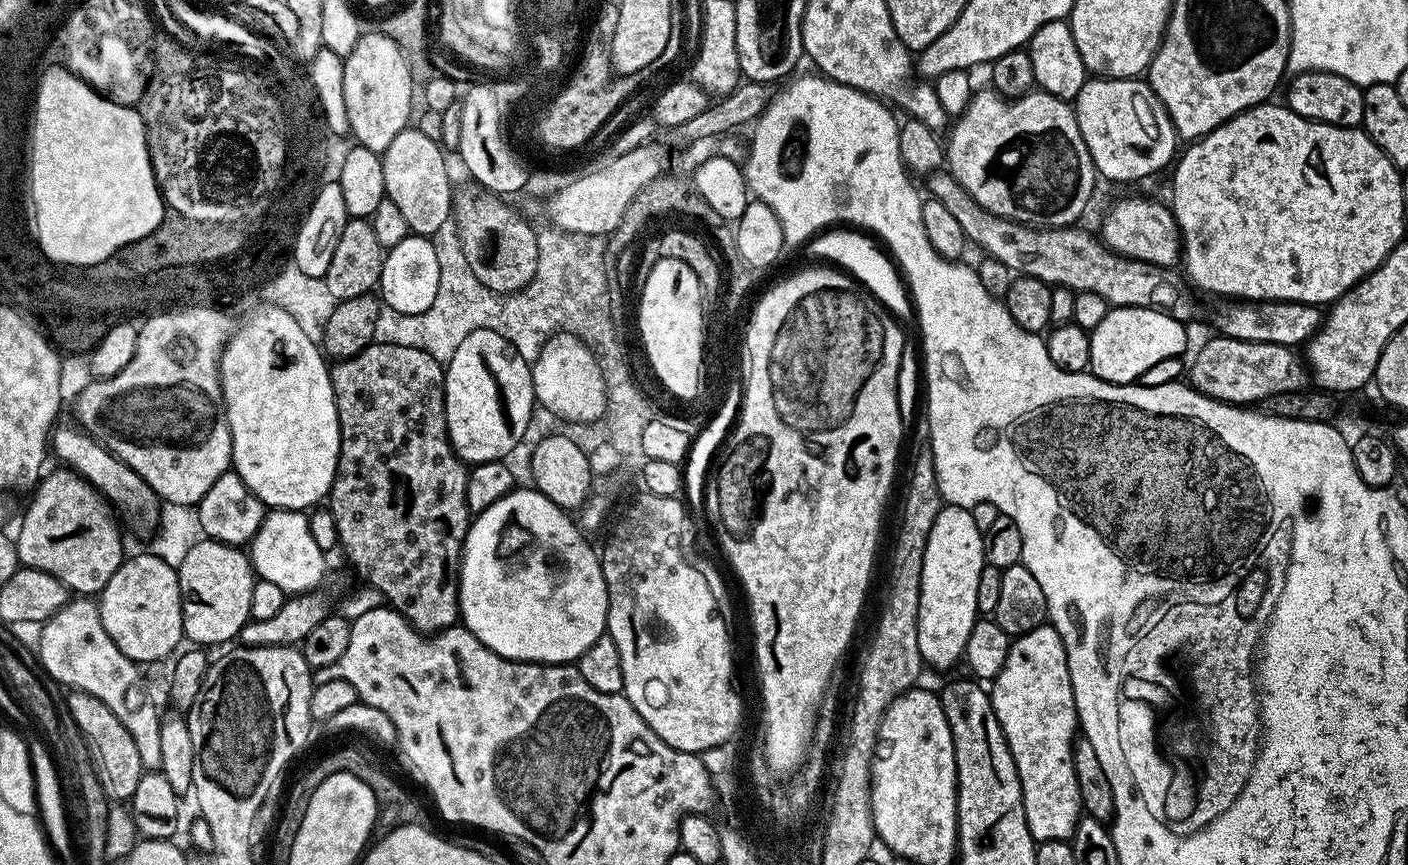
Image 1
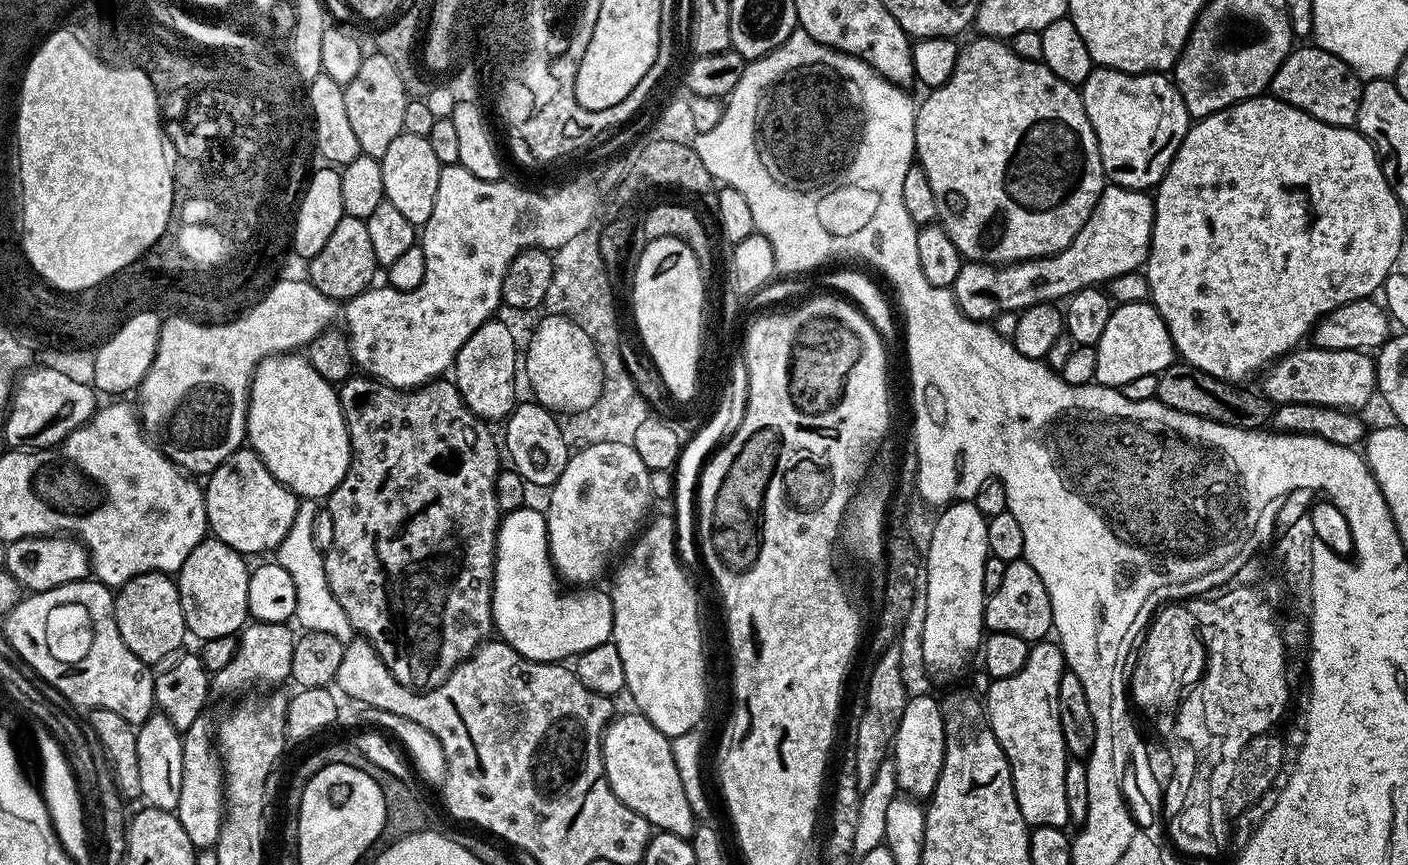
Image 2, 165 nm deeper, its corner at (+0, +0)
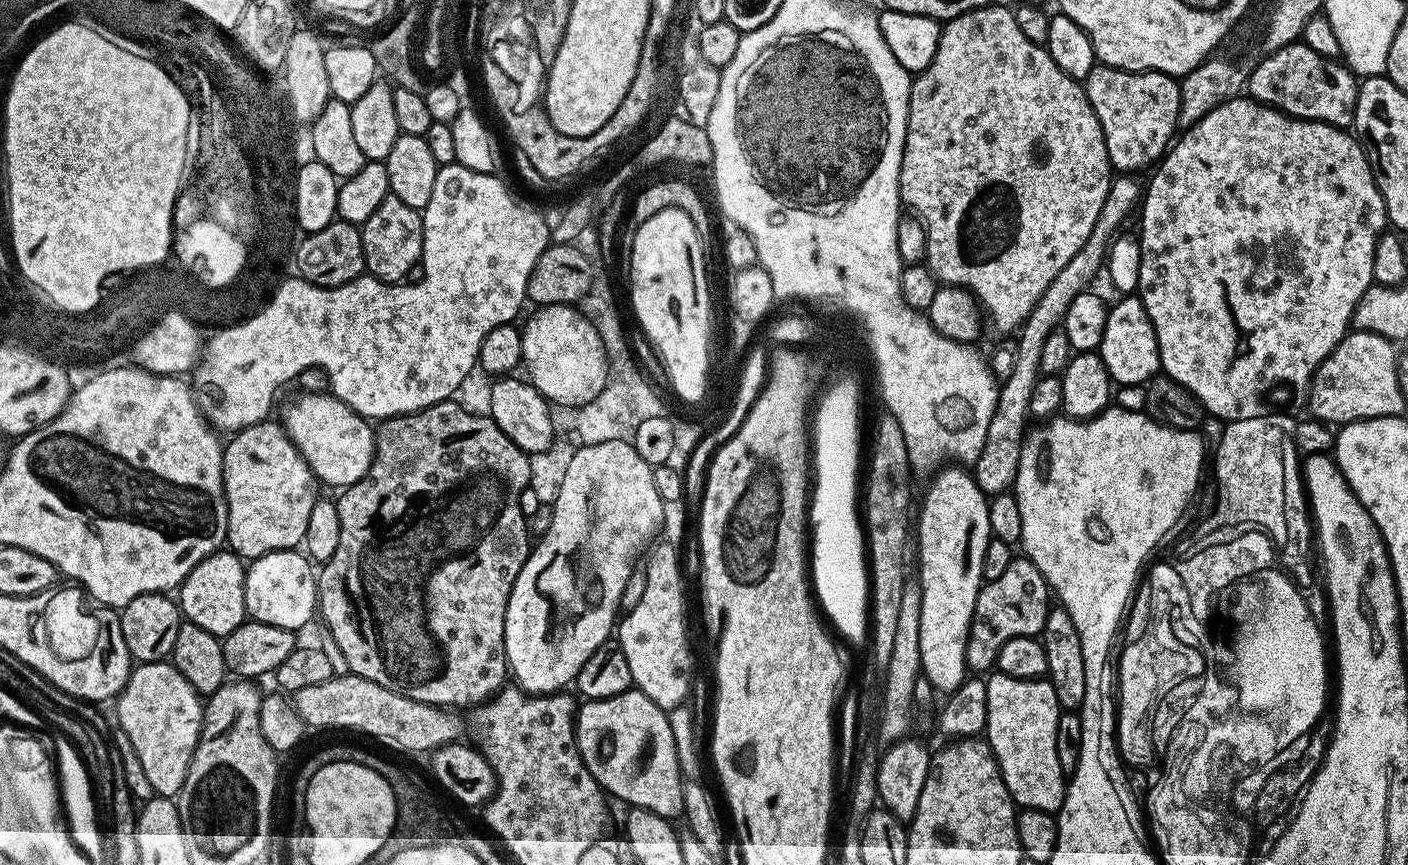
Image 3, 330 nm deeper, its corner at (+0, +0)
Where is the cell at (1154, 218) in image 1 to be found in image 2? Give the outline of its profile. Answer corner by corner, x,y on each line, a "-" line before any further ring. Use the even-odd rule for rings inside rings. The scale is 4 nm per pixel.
1105,187
1090,218
1086,218
1082,230
1078,230
1070,246
1052,256
1040,256
1037,260
1020,260
1016,264
979,264
976,260
967,261
958,270
958,278
954,278
951,286
952,297
956,299
962,314
966,314
971,320
992,322
995,321
995,316
1000,316
1003,312
1019,314
1030,306
1064,302
1078,290
1107,285
1108,281
1118,278
1118,274
1141,271
1148,262
1155,209
1153,197
1147,191

